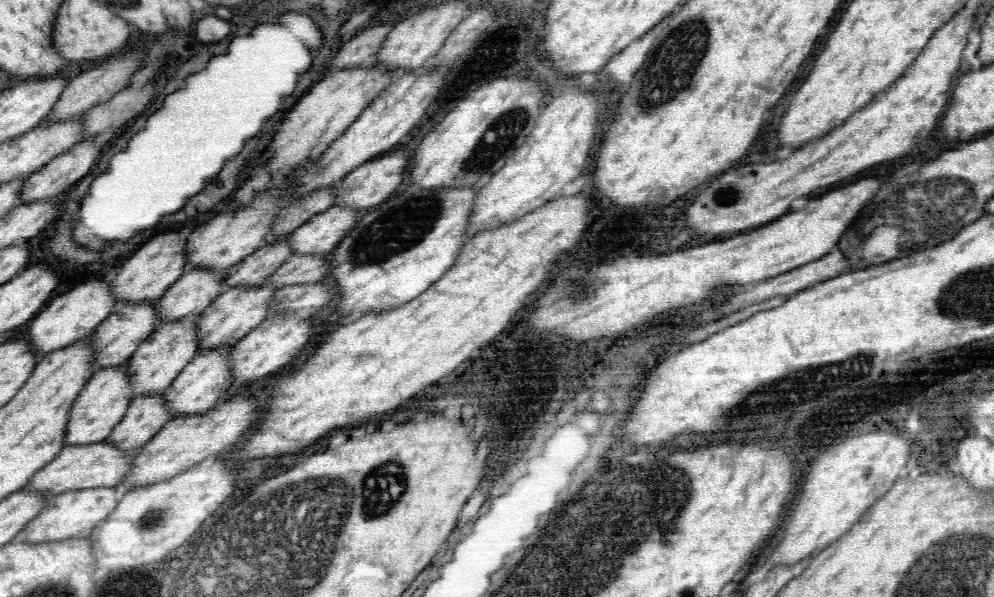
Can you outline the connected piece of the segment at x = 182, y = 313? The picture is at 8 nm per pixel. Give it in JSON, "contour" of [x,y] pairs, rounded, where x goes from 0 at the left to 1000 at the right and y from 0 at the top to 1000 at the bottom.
{"contour":[[[194,452],[183,461],[156,509],[157,543],[163,539],[179,539],[187,529],[198,531],[208,518],[213,504],[222,491],[225,457],[215,459],[213,454]]]}

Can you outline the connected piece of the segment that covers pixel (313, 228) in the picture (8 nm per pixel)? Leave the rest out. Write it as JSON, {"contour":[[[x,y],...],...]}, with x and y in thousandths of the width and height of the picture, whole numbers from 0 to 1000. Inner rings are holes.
{"contour":[[[339,343],[318,358],[291,395],[291,415],[295,425],[326,427],[336,419],[362,369],[356,350]]]}

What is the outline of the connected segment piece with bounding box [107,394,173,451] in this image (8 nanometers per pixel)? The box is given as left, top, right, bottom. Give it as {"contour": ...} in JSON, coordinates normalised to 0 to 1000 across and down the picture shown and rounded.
{"contour":[[[165,660],[132,668],[123,704],[113,719],[108,740],[119,754],[145,750],[163,712],[174,700],[167,675]]]}

